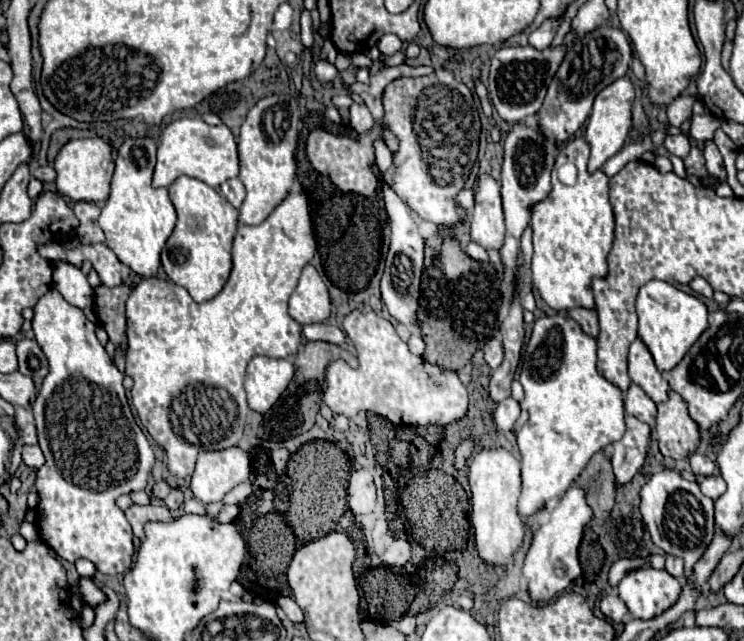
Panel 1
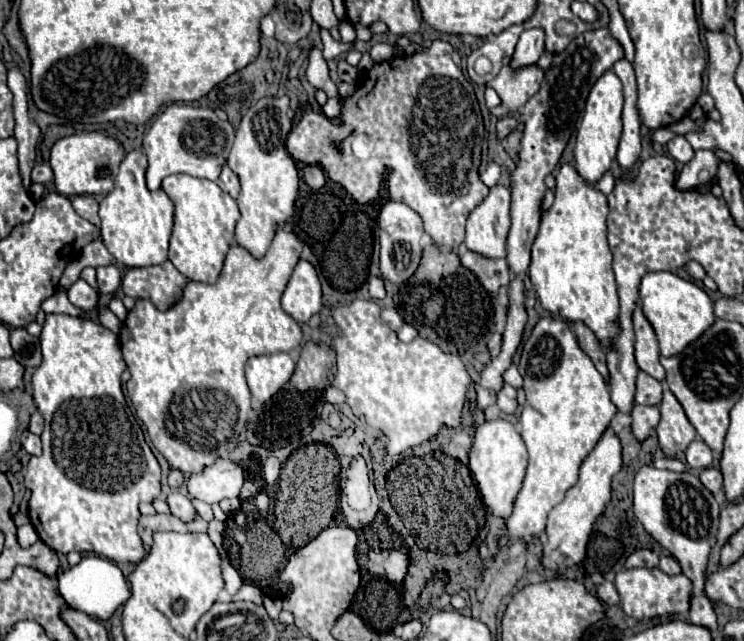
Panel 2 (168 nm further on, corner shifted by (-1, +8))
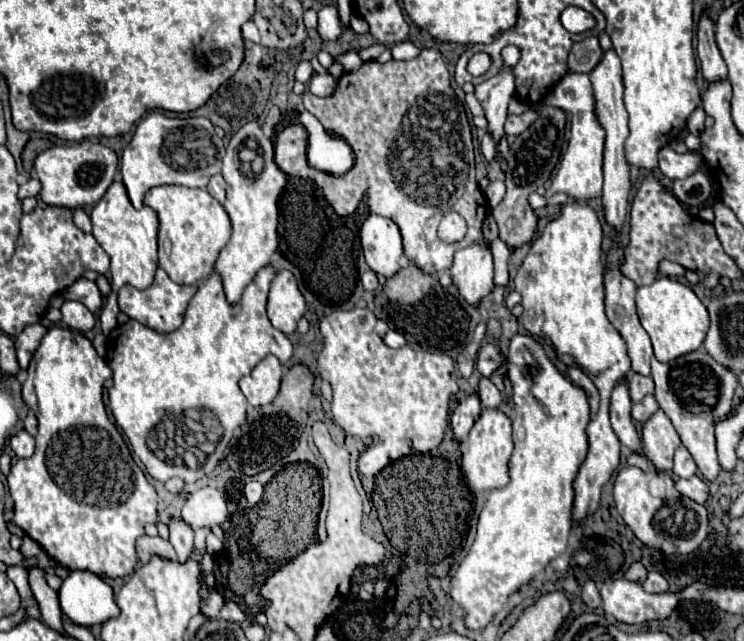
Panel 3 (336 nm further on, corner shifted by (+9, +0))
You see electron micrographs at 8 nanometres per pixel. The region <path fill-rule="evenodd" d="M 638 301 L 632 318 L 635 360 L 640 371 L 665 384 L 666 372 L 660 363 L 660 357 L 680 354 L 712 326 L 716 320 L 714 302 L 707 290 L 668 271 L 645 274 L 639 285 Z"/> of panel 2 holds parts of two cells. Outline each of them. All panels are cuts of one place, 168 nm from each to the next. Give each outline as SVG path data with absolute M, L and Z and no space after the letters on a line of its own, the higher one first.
M656 271L645 274L639 285L638 301L643 315L656 334L660 357L680 354L716 320L714 302L708 291L689 280L680 278L674 272Z
M637 303L637 307L635 307L632 322L634 327L634 355L639 370L665 384L666 372L660 363L656 334L643 315L640 303Z

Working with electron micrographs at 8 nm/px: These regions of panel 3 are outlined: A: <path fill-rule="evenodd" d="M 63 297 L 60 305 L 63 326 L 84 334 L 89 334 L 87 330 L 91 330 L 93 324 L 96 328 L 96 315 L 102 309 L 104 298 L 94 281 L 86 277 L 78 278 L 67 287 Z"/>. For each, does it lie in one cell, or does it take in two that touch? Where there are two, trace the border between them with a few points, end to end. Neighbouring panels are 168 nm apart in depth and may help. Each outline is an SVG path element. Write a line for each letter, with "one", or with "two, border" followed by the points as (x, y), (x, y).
A: two, border (64, 301), (66, 299), (80, 301), (96, 314)

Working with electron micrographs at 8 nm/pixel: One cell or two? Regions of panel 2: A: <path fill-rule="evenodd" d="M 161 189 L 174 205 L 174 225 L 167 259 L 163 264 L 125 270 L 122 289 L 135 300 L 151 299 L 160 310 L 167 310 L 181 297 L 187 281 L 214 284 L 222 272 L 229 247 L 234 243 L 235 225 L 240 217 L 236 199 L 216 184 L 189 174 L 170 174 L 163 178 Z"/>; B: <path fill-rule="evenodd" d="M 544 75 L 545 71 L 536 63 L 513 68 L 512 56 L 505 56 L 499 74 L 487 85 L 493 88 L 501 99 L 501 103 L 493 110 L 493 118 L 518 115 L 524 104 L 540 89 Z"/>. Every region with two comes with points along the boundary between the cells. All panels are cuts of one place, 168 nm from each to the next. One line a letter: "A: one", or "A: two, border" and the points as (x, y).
A: two, border (168, 260), (178, 270), (188, 280)
B: one

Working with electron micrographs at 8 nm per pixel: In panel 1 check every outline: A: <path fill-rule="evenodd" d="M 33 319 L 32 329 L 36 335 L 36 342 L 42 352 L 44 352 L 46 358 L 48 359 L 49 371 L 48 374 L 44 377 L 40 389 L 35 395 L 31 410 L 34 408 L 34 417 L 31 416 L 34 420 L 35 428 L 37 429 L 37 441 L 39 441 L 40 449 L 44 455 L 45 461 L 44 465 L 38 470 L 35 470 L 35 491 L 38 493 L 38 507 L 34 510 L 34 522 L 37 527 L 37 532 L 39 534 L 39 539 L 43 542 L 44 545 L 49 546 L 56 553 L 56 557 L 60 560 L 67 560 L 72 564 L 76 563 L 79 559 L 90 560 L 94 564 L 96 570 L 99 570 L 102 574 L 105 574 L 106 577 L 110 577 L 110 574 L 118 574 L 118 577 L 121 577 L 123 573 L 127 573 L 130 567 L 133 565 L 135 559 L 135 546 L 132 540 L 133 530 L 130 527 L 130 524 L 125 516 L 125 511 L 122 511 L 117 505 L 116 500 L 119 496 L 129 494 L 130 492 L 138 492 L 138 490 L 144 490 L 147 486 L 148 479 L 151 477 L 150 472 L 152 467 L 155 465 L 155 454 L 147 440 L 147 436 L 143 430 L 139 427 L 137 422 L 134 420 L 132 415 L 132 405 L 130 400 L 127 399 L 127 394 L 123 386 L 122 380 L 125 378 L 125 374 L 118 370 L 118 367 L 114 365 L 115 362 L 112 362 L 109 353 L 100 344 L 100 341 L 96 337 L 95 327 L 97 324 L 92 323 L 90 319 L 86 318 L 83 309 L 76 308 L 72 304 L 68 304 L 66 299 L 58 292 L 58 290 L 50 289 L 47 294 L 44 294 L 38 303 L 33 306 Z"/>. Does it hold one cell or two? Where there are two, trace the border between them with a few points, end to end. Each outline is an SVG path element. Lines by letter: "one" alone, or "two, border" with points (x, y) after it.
A: one

